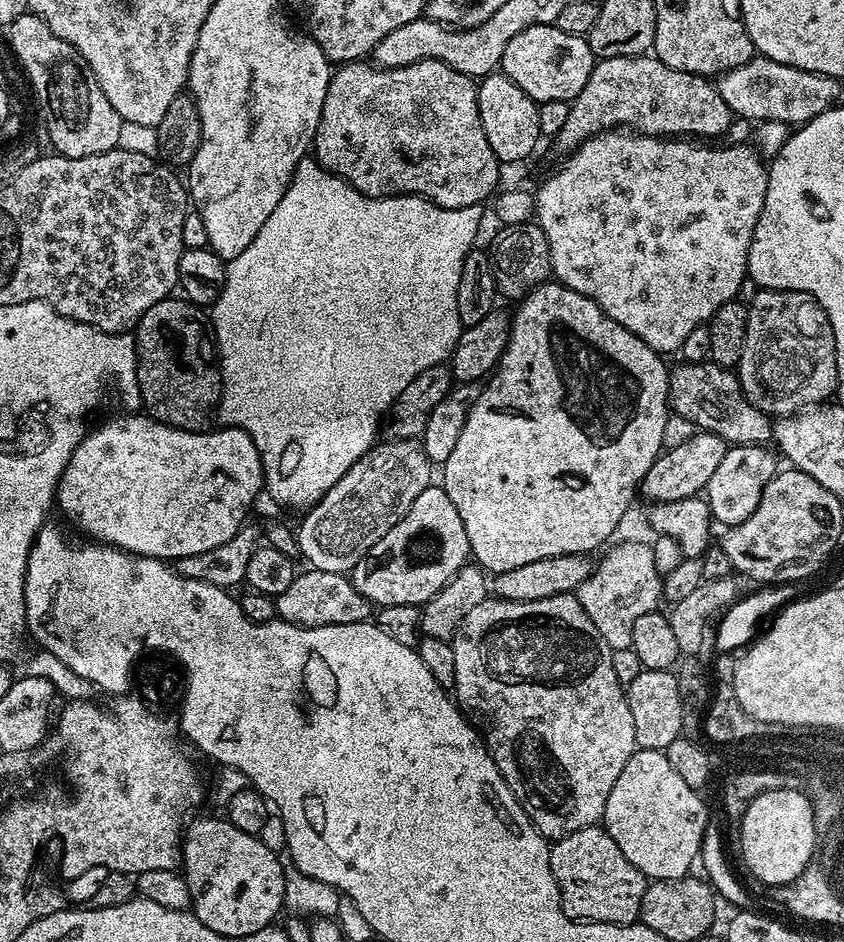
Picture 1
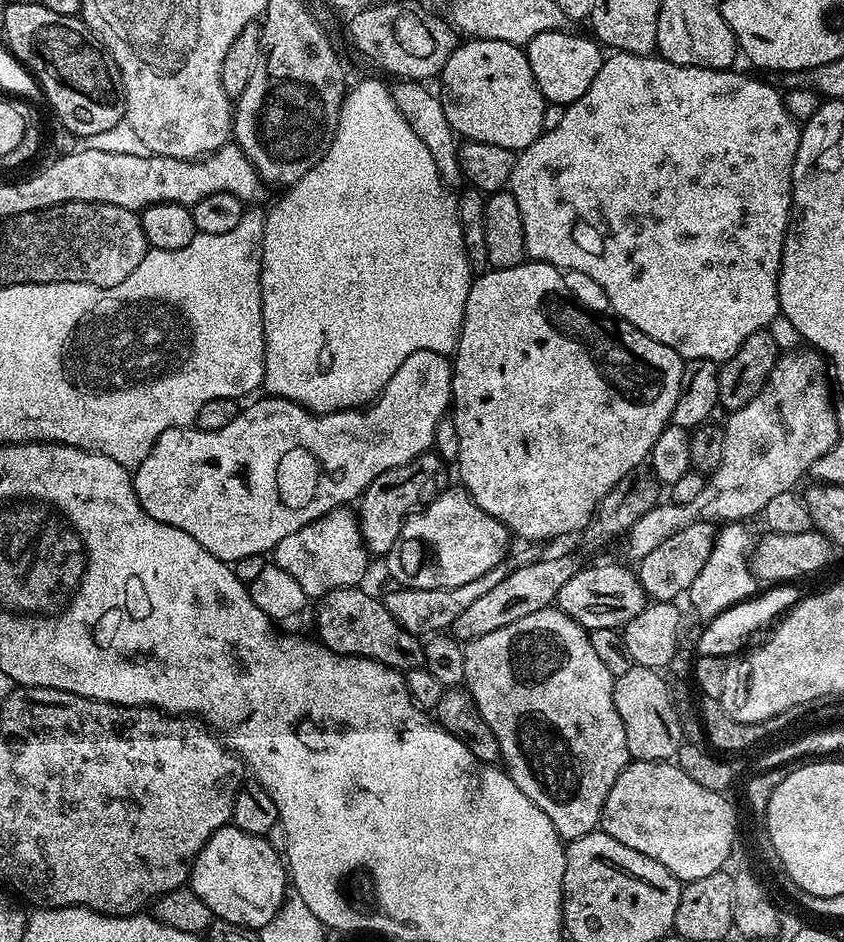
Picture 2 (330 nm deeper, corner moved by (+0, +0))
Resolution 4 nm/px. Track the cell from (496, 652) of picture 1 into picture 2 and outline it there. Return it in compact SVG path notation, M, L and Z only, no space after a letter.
M549 606L542 610L534 610L534 614L526 614L526 618L518 618L518 622L510 622L510 626L501 626L491 634L482 634L464 644L466 658L464 684L468 693L474 698L478 710L482 710L482 718L486 718L486 726L490 726L490 730L494 730L494 738L498 738L500 760L508 777L514 782L514 786L518 786L518 790L522 790L522 794L526 794L526 798L530 798L530 802L534 802L534 806L538 806L538 810L542 810L542 814L546 814L546 818L550 818L550 822L554 822L554 830L565 842L577 840L597 831L600 815L606 806L606 794L610 794L610 786L618 782L618 774L622 774L622 770L630 763L626 746L626 726L622 726L622 718L618 718L618 710L614 706L612 693L614 677L599 660L598 654L594 654L588 634L589 629L583 628L577 620L561 612L559 608Z

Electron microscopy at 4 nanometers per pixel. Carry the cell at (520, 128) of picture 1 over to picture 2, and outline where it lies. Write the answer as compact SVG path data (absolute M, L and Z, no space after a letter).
M465 39L457 43L450 54L446 66L438 77L440 90L438 97L446 112L446 119L457 137L468 142L486 142L490 146L505 148L508 152L520 153L539 138L544 127L544 95L538 90L538 82L534 82L534 74L530 70L528 53L521 45L497 40Z

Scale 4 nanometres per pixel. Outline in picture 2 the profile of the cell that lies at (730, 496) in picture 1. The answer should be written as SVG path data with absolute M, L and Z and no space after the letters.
M699 520L686 526L686 530L678 530L678 534L666 538L666 542L662 542L654 550L650 550L650 554L646 554L646 558L638 561L638 567L635 569L645 597L652 602L679 601L679 596L681 599L692 587L694 578L698 578L698 574L702 574L702 566L706 566L706 558L710 556L717 531L715 523Z

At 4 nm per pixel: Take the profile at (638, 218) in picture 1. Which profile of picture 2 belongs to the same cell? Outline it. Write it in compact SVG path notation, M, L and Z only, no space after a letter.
M613 51L598 70L594 82L590 82L590 90L586 90L586 94L582 94L582 98L578 98L574 103L565 107L562 114L562 122L558 122L558 126L541 132L539 138L534 142L530 142L530 146L526 146L518 153L514 162L514 170L508 179L508 188L518 202L518 210L522 210L522 230L526 230L528 256L533 261L541 264L553 264L555 268L567 270L569 273L571 273L570 271L581 272L582 275L589 276L604 291L604 296L608 299L609 306L612 307L609 309L615 315L619 316L621 320L630 322L630 326L642 330L642 334L654 338L654 342L662 342L662 346L670 346L686 362L694 360L723 362L729 360L731 356L738 354L738 346L742 346L742 342L746 342L746 338L750 338L750 334L765 331L770 321L775 316L781 315L780 299L778 298L778 274L780 273L780 263L782 262L784 240L788 236L790 221L794 215L792 211L792 167L796 161L796 151L800 145L801 125L790 114L790 110L786 110L781 89L776 89L774 85L767 84L766 81L759 80L756 76L747 76L744 72L736 71L722 68L678 66L669 60L661 60L659 55L656 54L639 56L629 52Z

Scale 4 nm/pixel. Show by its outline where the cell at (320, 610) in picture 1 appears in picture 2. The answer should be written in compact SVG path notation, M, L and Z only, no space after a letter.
M526 549L518 554L510 554L505 557L502 563L492 567L482 574L480 578L474 578L471 582L466 582L463 586L452 588L439 588L438 590L422 590L421 588L406 588L403 586L393 587L393 592L383 593L382 599L386 610L390 610L390 614L397 620L403 628L410 630L410 634L419 637L427 637L431 634L438 634L449 629L454 619L467 609L476 599L482 598L487 591L491 591L492 587L498 586L499 582L507 577L508 574L520 568L524 564L532 563L536 558L536 554L530 549Z

